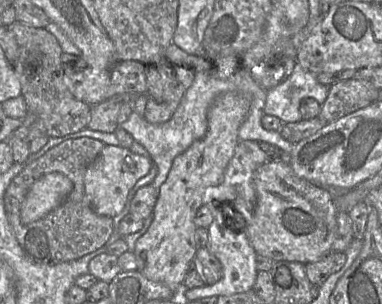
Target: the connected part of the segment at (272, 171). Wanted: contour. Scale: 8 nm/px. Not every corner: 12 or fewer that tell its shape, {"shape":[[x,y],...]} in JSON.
{"shape":[[267,161],[252,176],[257,255],[303,264],[333,251],[329,191]]}

